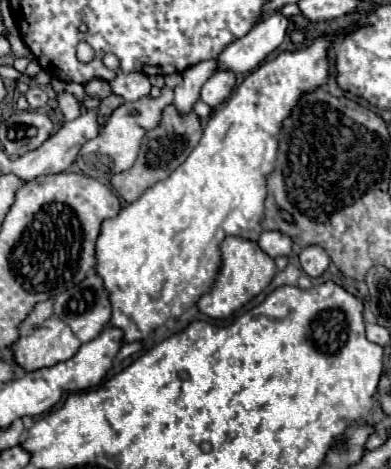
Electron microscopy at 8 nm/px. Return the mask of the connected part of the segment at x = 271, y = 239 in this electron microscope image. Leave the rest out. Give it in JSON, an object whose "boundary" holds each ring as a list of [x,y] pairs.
{"boundary":[[[263,232],[257,240],[259,248],[269,256],[269,258],[277,258],[277,256],[289,256],[293,250],[293,242],[291,238],[287,238],[287,234],[281,232]]]}

